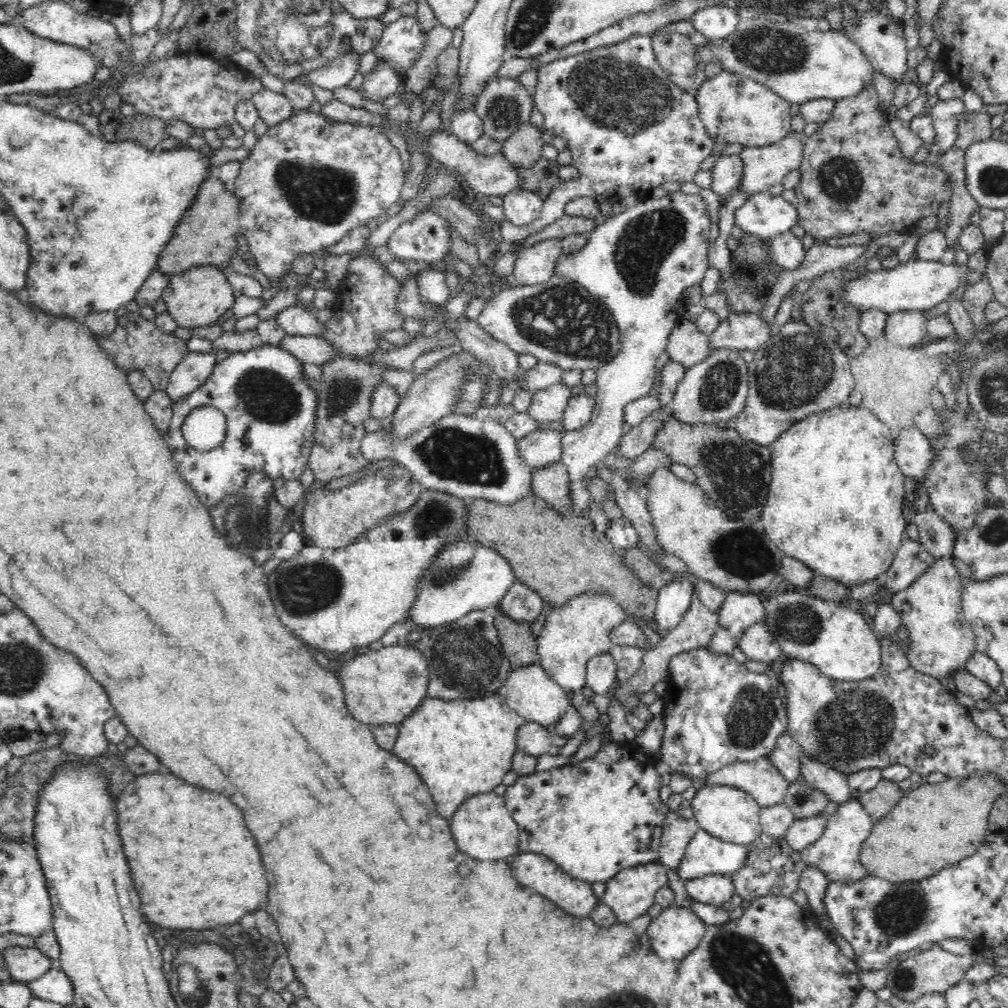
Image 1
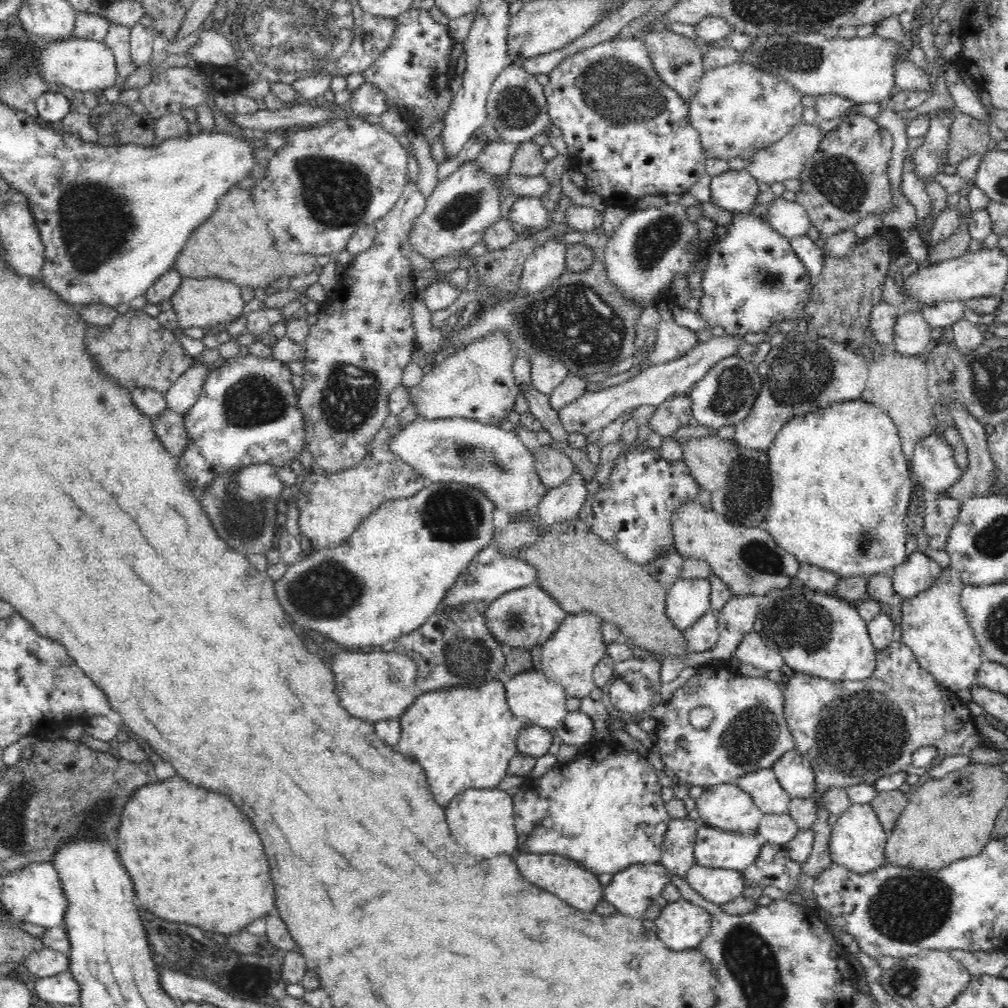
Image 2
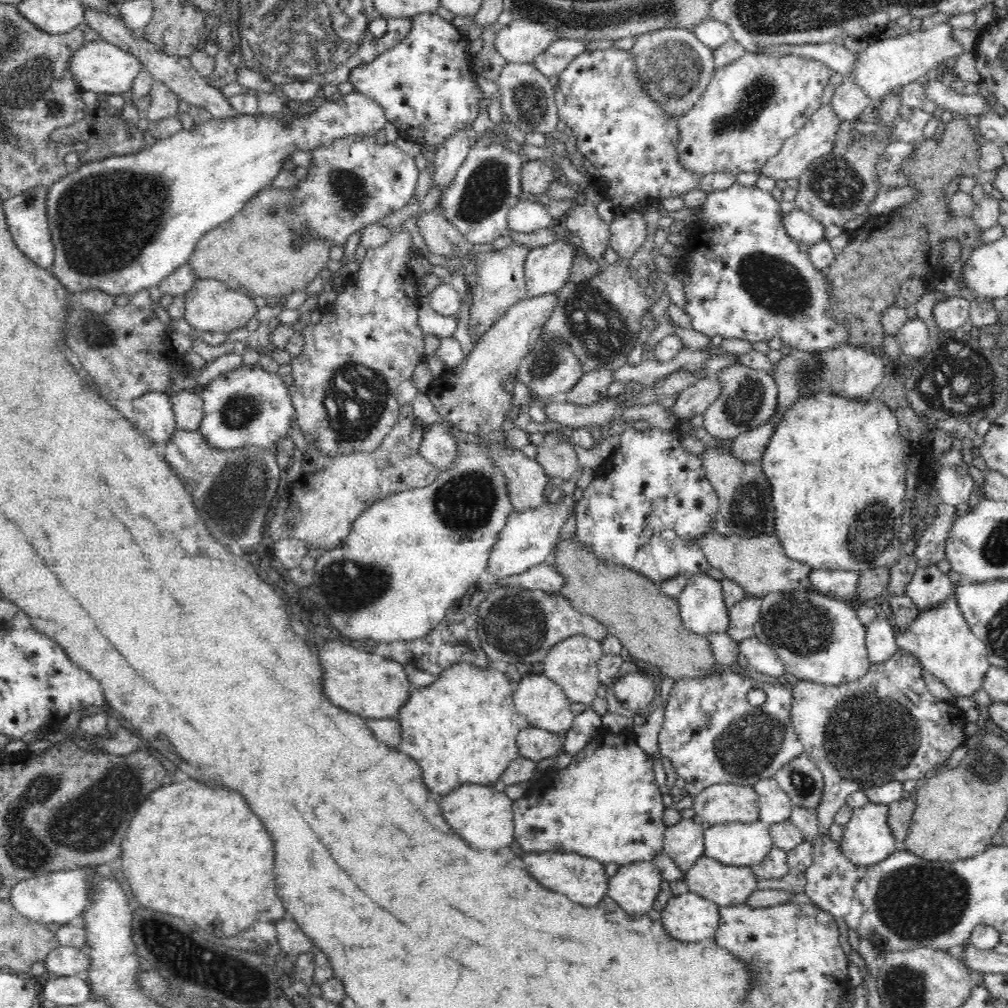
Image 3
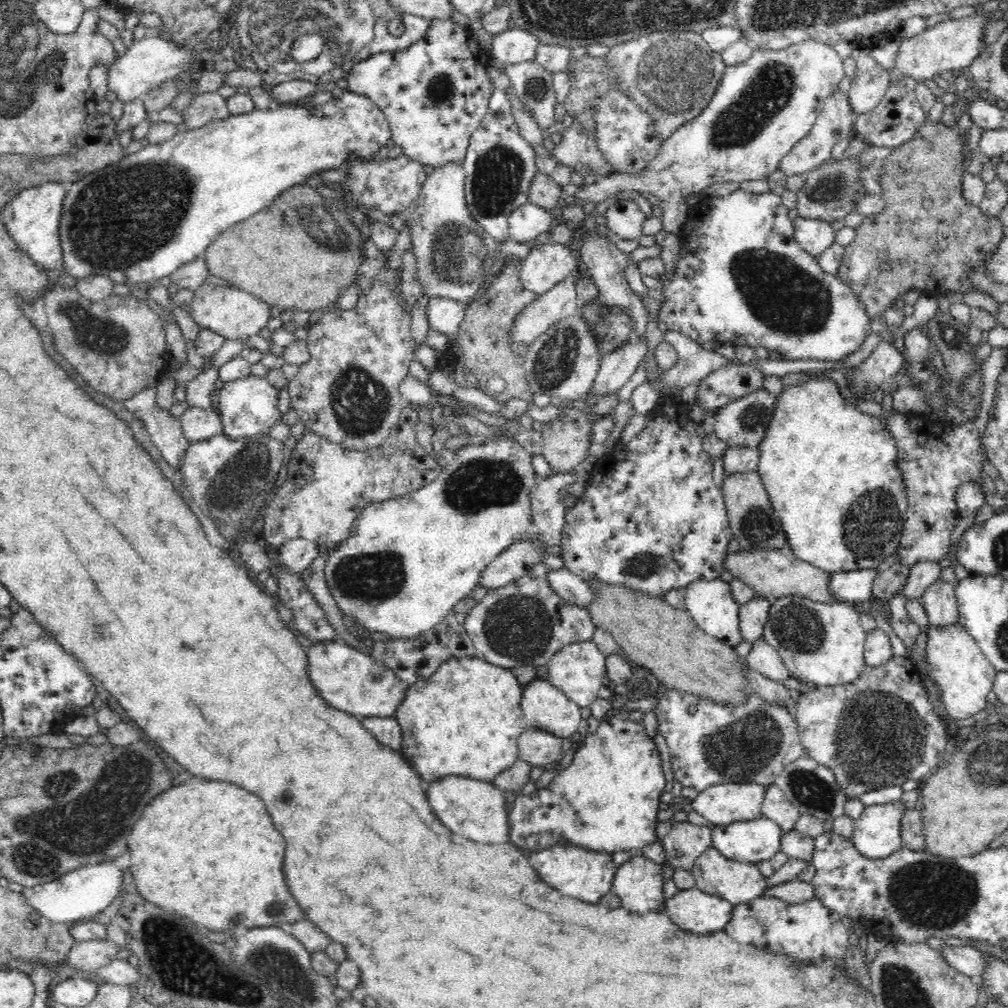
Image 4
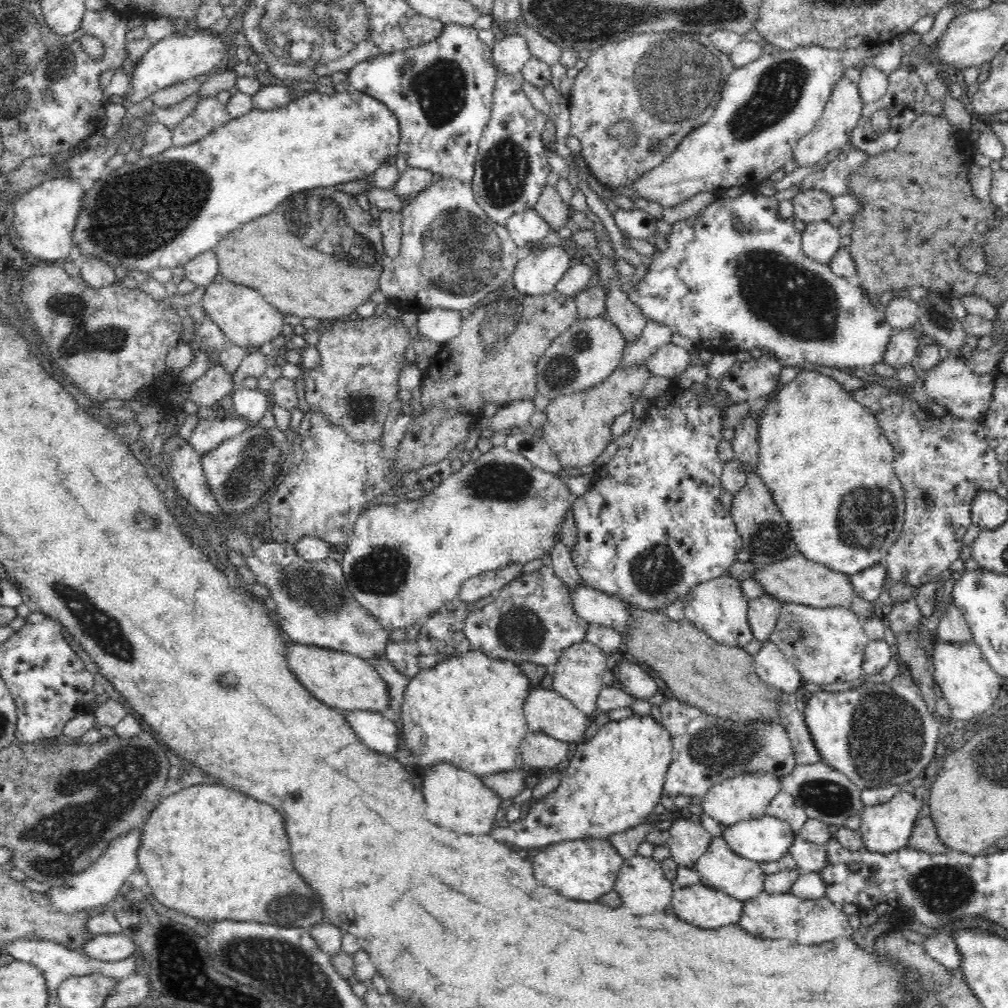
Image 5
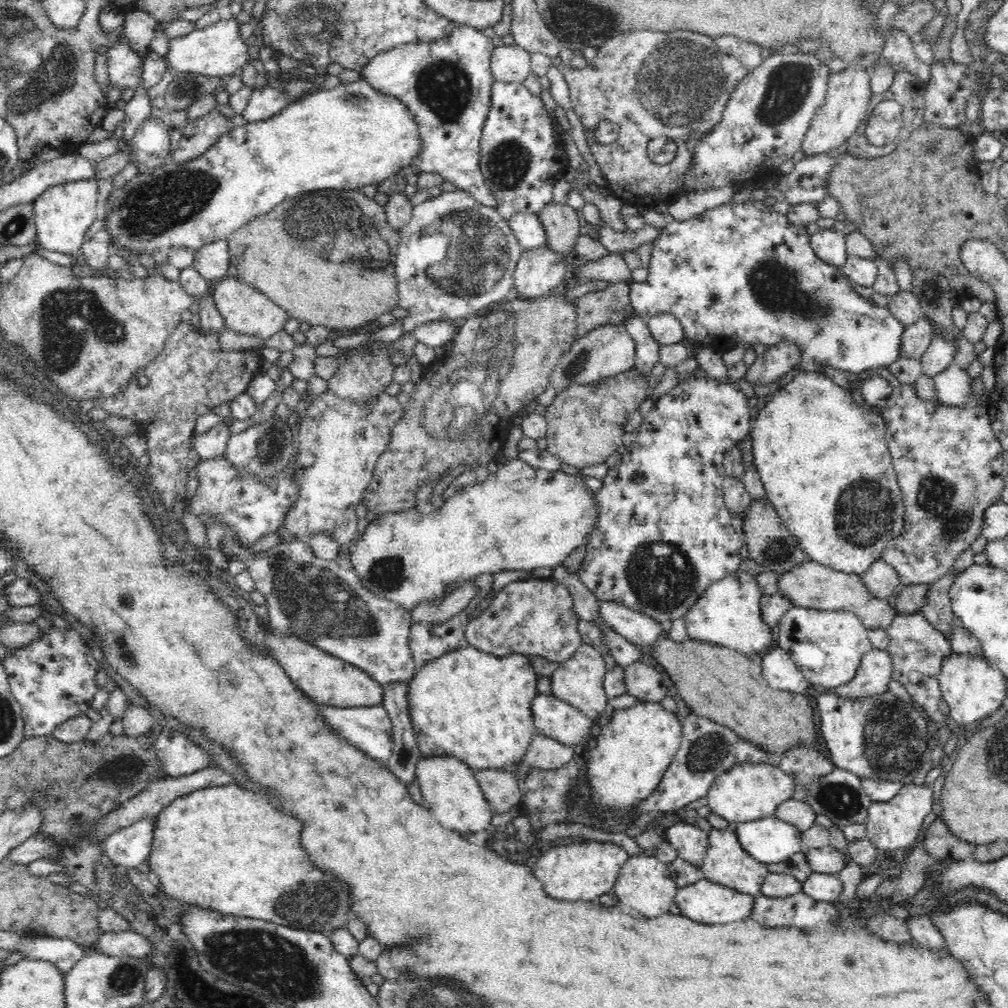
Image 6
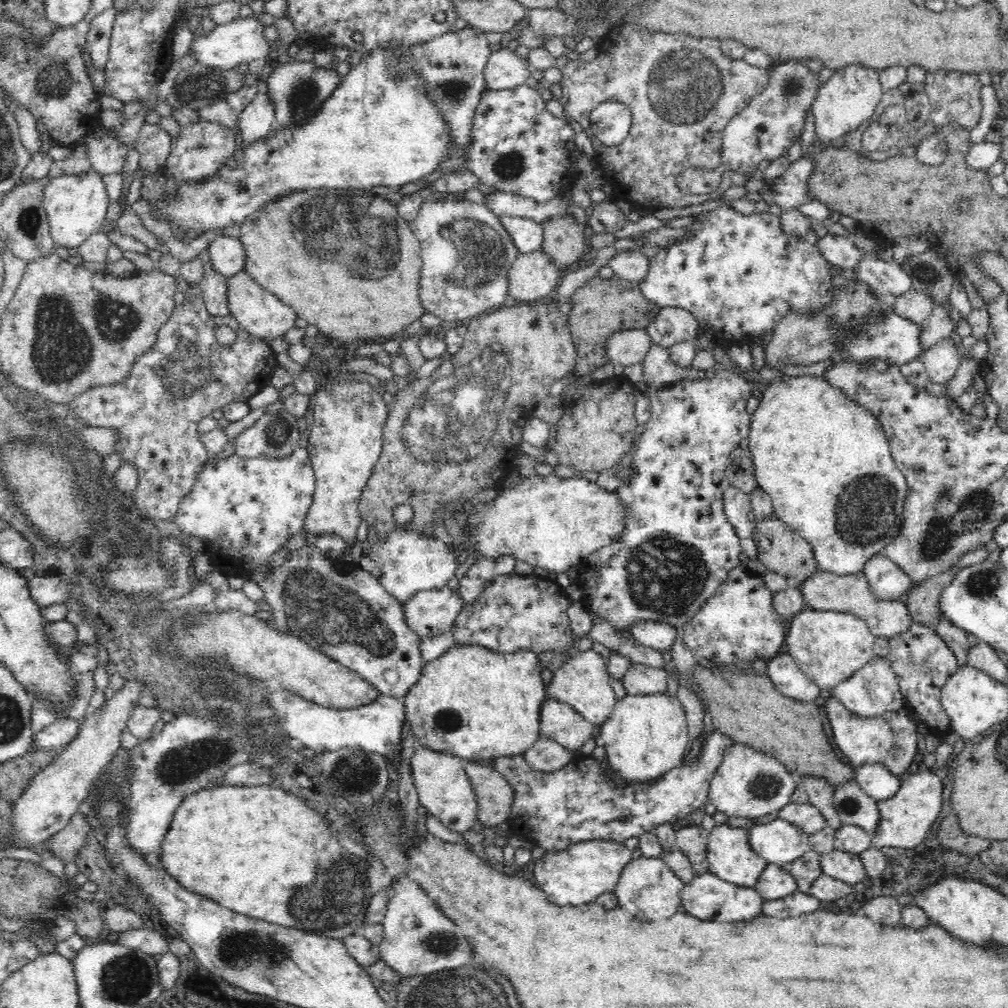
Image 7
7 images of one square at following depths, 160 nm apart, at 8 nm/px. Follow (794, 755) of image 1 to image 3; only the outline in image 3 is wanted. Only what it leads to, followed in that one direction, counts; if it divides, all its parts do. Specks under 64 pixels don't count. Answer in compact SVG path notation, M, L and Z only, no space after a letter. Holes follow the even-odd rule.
M806 753L800 754L790 760L788 764L782 766L773 776L777 785L789 796L794 807L802 807L804 809L813 810L814 812L822 805L821 793L824 792L824 775L822 770Z

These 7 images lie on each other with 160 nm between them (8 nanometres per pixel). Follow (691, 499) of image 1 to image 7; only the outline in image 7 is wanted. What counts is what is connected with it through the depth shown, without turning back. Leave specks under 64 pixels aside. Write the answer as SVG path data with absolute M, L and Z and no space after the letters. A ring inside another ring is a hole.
M820 569L816 575L806 580L806 584L802 587L805 605L809 605L812 610L853 614L867 622L871 633L878 638L890 639L896 634L908 632L915 622L906 602L884 601L877 598L871 592L868 579L863 571L840 576Z

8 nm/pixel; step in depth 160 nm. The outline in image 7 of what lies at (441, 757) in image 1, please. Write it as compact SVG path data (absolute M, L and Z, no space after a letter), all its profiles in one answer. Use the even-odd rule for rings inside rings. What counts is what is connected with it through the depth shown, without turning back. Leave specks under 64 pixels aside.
M457 644L436 659L424 664L418 682L404 697L406 722L417 743L469 761L488 763L502 755L522 755L542 736L540 714L542 704L550 696L546 696L546 684L542 680L544 667L538 653L530 649L507 653L480 645Z

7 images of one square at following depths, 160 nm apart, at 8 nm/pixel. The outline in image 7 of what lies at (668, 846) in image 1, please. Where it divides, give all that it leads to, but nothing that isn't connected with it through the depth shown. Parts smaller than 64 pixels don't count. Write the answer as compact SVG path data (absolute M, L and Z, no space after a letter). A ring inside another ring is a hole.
M682 823L676 831L675 846L689 859L696 875L709 872L708 841L711 832L702 826L691 826Z

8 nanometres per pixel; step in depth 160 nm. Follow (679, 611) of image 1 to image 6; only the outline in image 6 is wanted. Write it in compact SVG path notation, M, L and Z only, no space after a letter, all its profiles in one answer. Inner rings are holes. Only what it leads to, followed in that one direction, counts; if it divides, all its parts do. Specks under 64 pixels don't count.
M736 570L727 578L714 582L684 619L689 638L745 655L768 652L776 646L776 632L762 617L763 596L758 580L744 570Z

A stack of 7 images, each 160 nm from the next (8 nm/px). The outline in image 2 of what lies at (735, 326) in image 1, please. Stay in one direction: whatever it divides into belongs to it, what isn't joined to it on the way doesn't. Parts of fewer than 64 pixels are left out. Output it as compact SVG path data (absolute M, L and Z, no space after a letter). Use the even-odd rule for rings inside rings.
M726 334L720 337L712 336L707 341L700 341L692 350L672 362L643 368L635 377L625 383L595 392L586 392L584 396L580 396L572 404L557 410L560 420L569 433L579 432L583 435L590 434L590 432L600 433L628 410L634 411L640 406L658 407L672 397L686 395L690 388L696 386L698 380L702 380L706 376L706 372L714 364L718 364L720 360L724 360L726 357L735 355L737 346L744 342L742 337L728 337Z

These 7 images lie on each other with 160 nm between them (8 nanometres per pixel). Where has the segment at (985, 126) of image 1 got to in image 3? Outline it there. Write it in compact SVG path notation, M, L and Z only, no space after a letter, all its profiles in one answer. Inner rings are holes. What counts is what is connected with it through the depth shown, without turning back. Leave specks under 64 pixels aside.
M960 116L947 124L947 128L940 140L923 137L914 144L913 153L900 166L899 172L905 176L906 187L916 193L912 202L907 202L893 211L891 214L877 217L865 224L855 233L852 233L851 241L845 246L829 266L828 281L834 285L834 300L830 317L844 317L851 328L850 344L854 347L864 347L875 352L881 351L882 340L885 336L882 325L884 310L896 304L896 298L900 294L900 288L904 280L917 278L925 284L938 284L944 278L950 276L950 267L944 263L944 244L951 240L959 244L961 248L978 248L982 243L982 232L985 230L974 221L972 215L954 215L950 213L951 197L946 194L948 184L954 180L954 176L974 176L979 171L980 141L975 141L974 133L970 129L968 120Z

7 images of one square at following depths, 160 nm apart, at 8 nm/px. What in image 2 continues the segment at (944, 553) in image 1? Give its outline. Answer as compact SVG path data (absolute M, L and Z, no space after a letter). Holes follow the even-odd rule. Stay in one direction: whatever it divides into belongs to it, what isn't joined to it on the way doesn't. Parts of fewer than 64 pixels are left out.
M948 496L930 497L926 502L923 530L932 550L946 550L948 536L959 515L961 503Z

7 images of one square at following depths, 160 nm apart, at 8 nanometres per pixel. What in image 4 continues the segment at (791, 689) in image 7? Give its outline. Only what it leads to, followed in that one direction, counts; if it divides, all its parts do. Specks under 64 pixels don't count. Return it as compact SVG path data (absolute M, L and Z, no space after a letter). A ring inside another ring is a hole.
M760 637L746 656L747 664L754 673L762 674L774 682L784 682L792 677L787 670L783 658L778 651L766 642L764 637Z

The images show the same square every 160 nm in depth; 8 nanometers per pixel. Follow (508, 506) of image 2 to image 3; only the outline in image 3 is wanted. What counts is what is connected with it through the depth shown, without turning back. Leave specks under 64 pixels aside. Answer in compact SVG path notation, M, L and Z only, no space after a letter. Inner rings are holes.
M434 422L424 432L420 452L442 472L453 465L453 460L457 455L455 452L457 442L458 439L452 433L452 427L442 422ZM500 443L486 444L486 447L508 479L510 499L516 510L540 508L549 500L544 495L549 476L536 459L526 458L522 450L515 452Z

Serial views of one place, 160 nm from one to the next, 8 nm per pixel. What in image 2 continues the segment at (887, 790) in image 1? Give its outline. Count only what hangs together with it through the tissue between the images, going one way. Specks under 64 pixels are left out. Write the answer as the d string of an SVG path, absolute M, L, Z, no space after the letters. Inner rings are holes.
M900 789L892 792L878 792L870 802L888 835L896 830L896 824L909 804L908 795L909 793L904 793Z

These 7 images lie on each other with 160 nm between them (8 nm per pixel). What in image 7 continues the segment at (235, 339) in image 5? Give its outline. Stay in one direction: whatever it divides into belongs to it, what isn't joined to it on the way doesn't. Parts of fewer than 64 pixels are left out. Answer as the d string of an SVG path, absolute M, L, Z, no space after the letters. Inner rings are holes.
M248 271L228 277L228 306L229 314L236 317L241 328L260 339L282 337L296 326L296 320L298 320L298 313L294 307L288 306L278 298L278 295L258 284Z

